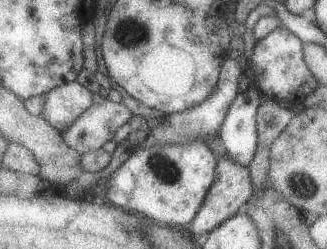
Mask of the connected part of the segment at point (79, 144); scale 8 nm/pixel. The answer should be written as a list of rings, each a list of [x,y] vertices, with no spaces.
[[[109,99],[94,103],[70,126],[61,130],[64,140],[78,152],[89,153],[101,149],[114,140],[116,132],[135,117],[132,110],[122,102]]]

